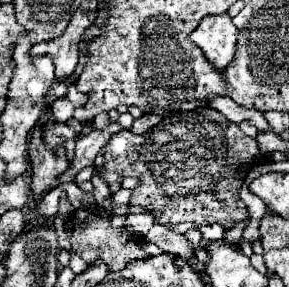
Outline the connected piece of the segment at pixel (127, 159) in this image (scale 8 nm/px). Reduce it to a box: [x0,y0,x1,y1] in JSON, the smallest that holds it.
[102,105,262,231]

